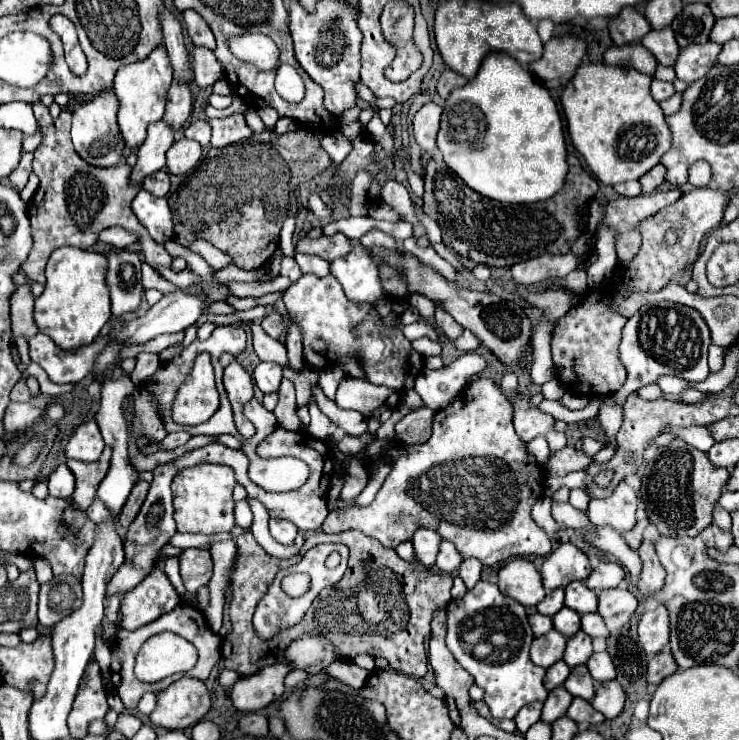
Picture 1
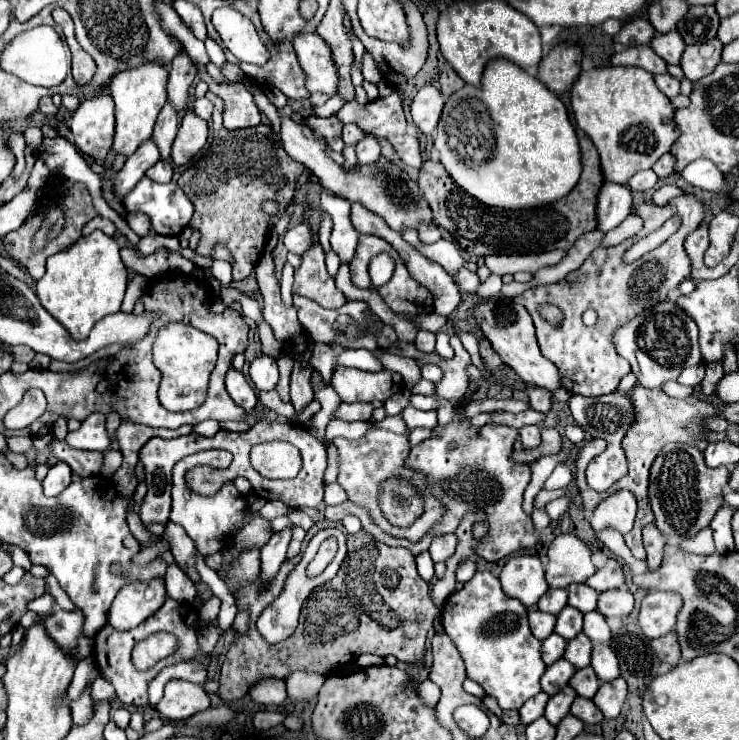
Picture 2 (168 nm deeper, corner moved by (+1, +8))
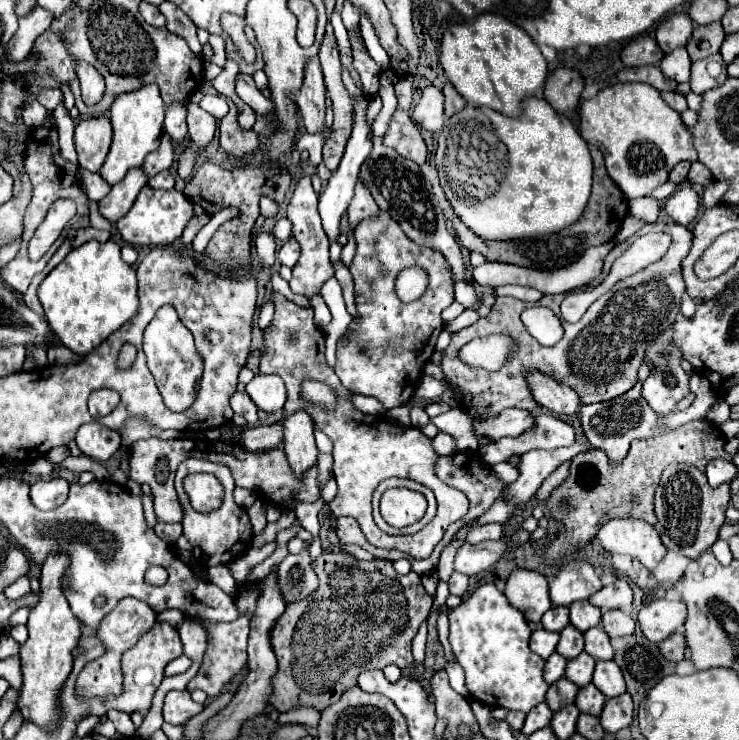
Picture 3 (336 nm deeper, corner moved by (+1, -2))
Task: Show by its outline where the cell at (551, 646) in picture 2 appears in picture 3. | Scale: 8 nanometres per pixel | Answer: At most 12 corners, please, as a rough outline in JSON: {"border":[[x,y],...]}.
{"border":[[561,654],[545,660],[545,682],[553,684],[563,678],[567,660]]}

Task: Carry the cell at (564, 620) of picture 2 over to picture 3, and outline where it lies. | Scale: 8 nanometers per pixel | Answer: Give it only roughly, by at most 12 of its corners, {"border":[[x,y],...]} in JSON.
{"border":[[571,624],[561,632],[557,652],[571,660],[583,652],[583,634]]}

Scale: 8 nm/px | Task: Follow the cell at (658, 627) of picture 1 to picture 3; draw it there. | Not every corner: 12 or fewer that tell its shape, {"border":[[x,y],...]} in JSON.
{"border":[[653,600],[637,614],[655,644],[683,630],[685,602]]}

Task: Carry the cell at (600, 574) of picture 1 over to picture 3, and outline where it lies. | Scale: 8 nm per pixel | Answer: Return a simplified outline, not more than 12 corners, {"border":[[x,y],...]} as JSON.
{"border":[[619,578],[601,588],[589,602],[601,612],[629,610],[633,592]]}

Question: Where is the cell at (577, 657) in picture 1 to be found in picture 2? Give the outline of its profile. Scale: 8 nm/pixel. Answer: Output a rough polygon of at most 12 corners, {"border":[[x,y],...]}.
{"border":[[581,632],[567,642],[563,658],[589,666],[593,644]]}

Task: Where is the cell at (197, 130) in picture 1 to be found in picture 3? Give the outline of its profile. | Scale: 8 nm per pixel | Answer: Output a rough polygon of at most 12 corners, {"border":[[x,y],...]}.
{"border":[[203,96],[199,106],[221,120],[227,112],[225,96]]}

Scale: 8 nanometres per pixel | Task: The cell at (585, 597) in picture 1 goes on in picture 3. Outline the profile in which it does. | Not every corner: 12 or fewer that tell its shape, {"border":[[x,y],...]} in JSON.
{"border":[[587,600],[569,606],[569,620],[579,632],[599,626],[601,610]]}

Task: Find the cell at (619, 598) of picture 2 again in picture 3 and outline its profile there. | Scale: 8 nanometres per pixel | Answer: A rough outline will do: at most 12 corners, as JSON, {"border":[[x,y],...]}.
{"border":[[609,610],[601,618],[609,638],[631,636],[635,620],[623,610]]}

